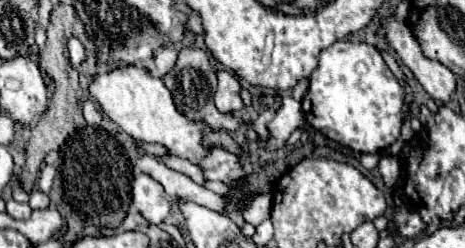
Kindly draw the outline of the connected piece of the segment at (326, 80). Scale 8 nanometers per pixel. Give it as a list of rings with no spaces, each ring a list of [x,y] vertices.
[[[338,41],[320,53],[318,67],[310,75],[308,93],[302,99],[302,113],[328,139],[358,153],[380,153],[400,135],[402,99],[404,89],[390,73],[380,51],[366,43]]]

